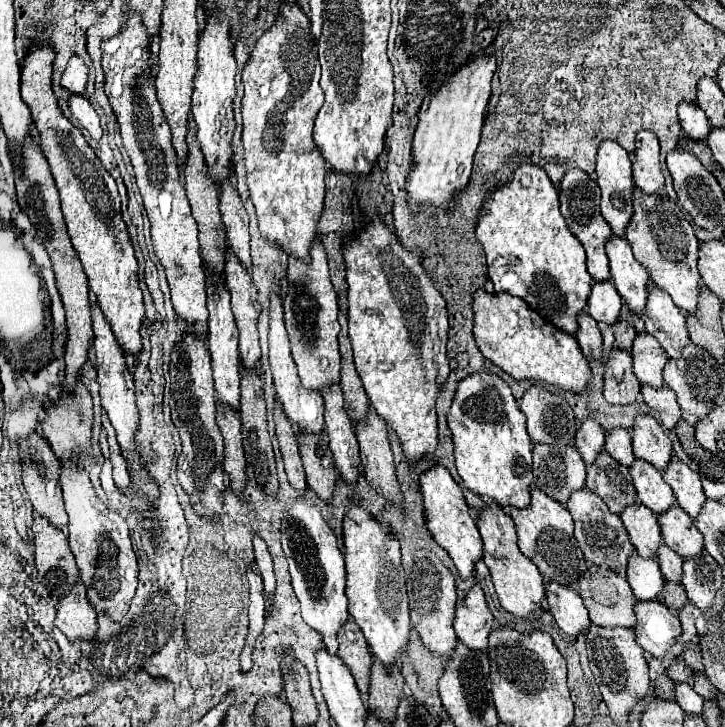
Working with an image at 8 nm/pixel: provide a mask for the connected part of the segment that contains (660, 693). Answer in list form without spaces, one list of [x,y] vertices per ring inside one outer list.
[[[658,673],[658,677],[654,679],[654,693],[660,699],[672,701],[674,699],[674,681],[666,673]]]

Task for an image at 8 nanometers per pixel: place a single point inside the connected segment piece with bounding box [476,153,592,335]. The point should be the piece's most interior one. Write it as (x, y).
(530, 252)

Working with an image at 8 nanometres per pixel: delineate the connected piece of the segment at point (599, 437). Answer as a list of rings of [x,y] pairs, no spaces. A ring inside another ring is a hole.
[[[594,419],[582,421],[580,429],[576,431],[574,443],[586,463],[594,463],[596,455],[604,449],[604,437],[606,437],[606,433],[598,425],[598,421],[594,421]]]

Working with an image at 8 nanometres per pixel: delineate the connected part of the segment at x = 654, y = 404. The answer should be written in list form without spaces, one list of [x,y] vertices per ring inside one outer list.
[[[642,383],[640,385],[640,393],[642,393],[644,401],[648,403],[648,407],[654,409],[654,411],[658,411],[662,425],[666,429],[674,429],[676,423],[678,423],[678,419],[682,417],[682,411],[680,411],[680,407],[676,403],[674,391],[670,387],[666,387],[666,385],[654,389],[654,387]]]

